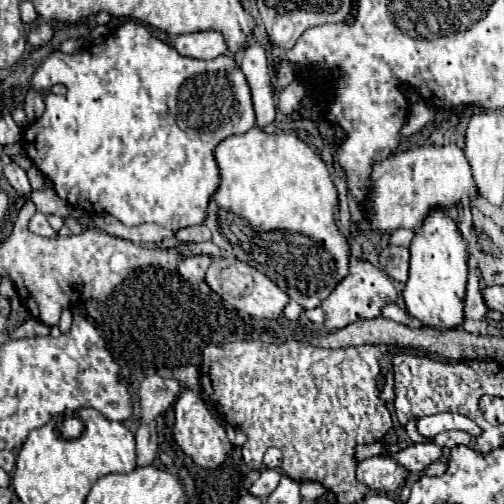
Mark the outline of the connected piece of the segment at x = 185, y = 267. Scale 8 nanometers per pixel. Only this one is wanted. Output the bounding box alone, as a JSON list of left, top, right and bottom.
[178,256,212,284]

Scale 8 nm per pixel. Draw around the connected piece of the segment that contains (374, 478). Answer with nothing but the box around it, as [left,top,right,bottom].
[356,458,408,492]

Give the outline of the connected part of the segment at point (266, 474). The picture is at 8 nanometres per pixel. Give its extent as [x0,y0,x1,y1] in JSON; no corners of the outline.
[250,470,280,498]

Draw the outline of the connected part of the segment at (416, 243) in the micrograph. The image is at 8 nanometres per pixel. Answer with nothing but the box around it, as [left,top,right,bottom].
[402,208,468,330]

